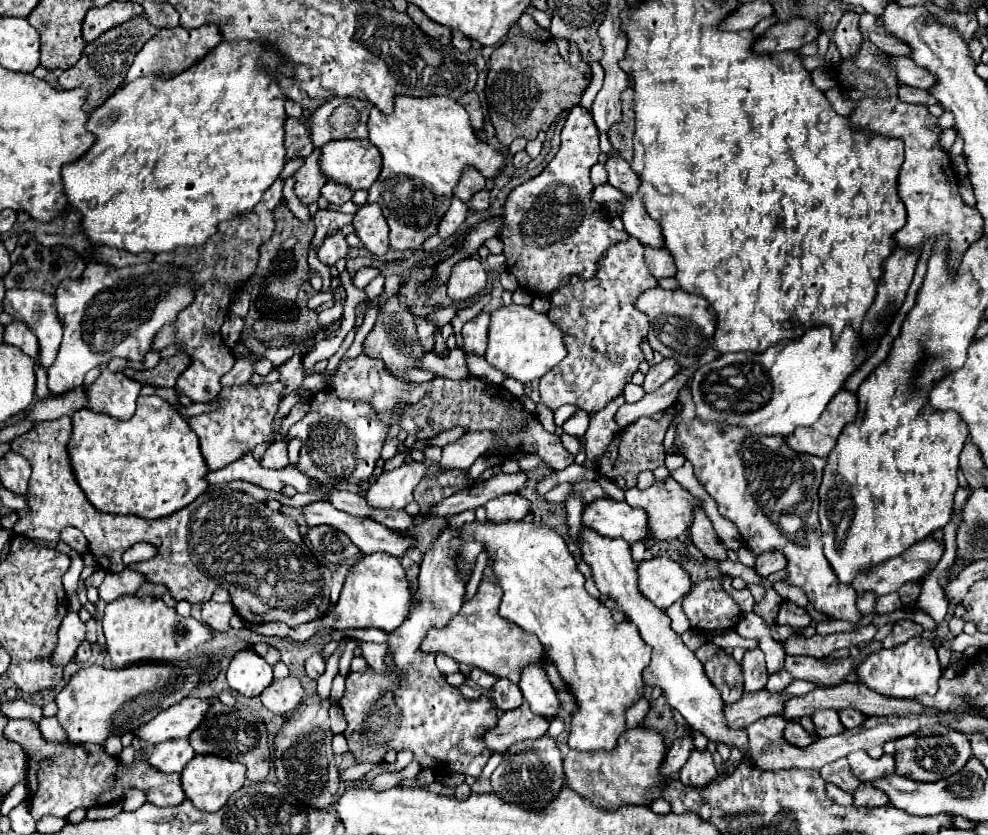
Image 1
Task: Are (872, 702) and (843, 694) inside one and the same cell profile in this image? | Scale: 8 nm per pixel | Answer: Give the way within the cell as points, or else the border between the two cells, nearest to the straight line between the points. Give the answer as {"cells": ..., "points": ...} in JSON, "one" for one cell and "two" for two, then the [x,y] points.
{"cells":"one","points":[[858,698]]}

